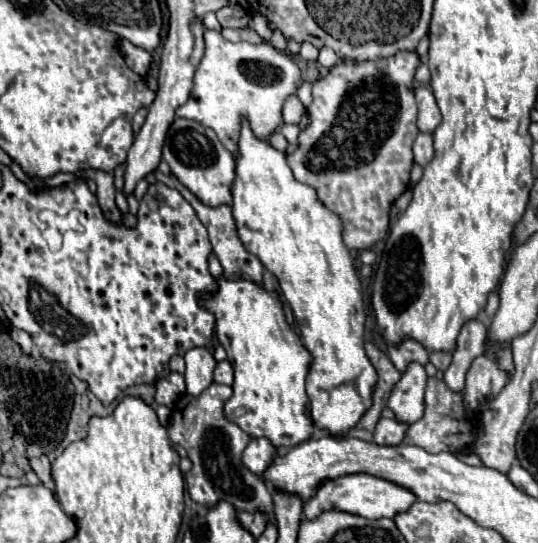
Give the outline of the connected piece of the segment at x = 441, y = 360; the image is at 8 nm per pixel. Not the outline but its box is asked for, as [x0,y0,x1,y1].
[430,351,452,371]

